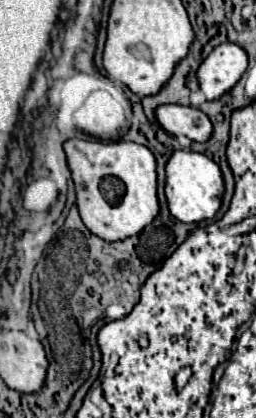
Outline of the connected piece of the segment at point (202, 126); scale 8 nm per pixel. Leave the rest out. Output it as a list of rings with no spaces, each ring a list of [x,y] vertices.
[[[161,105],[157,109],[157,119],[165,131],[173,135],[185,135],[197,143],[205,143],[213,135],[213,125],[209,117],[193,107]]]

